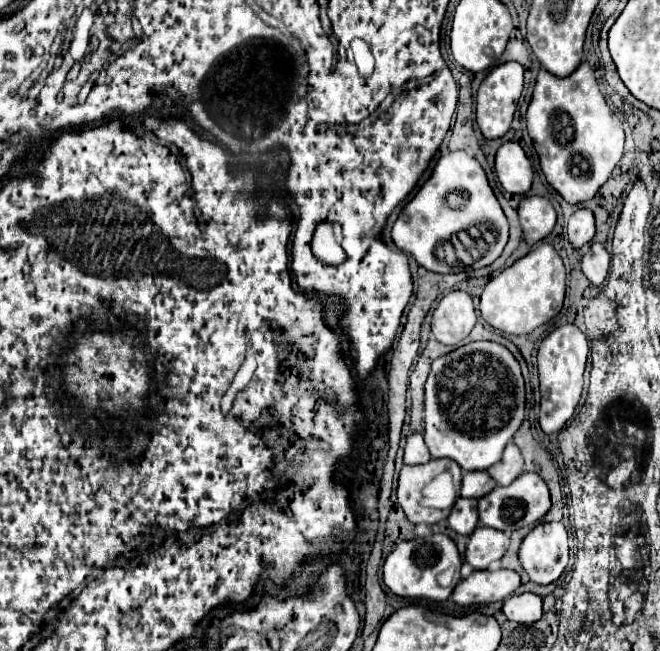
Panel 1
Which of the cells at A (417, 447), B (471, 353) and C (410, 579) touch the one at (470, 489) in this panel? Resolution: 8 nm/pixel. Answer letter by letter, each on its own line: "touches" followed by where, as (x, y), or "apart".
A: apart
B: touches (475, 470)
C: apart

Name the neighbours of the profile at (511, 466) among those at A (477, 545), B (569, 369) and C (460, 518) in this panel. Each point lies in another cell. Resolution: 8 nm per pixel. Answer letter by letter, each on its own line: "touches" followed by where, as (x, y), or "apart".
A: apart
B: apart
C: apart

